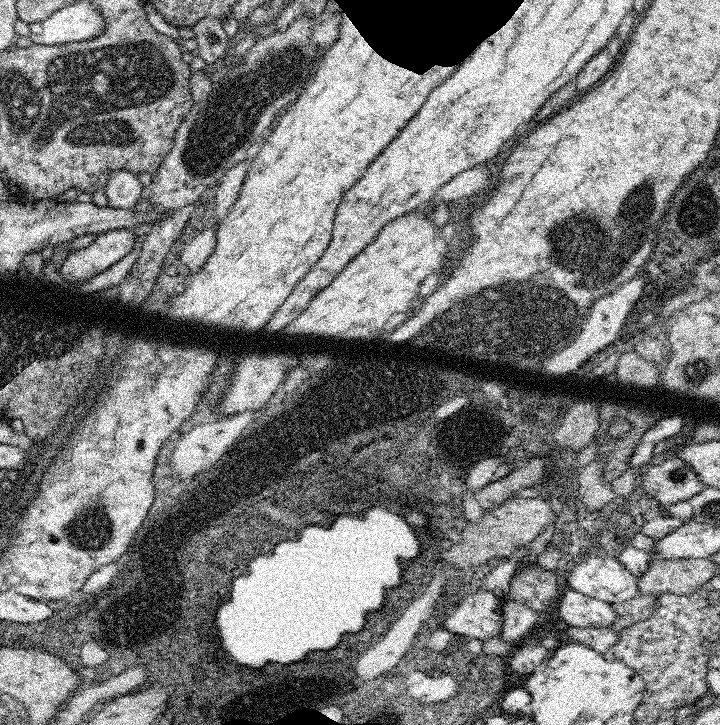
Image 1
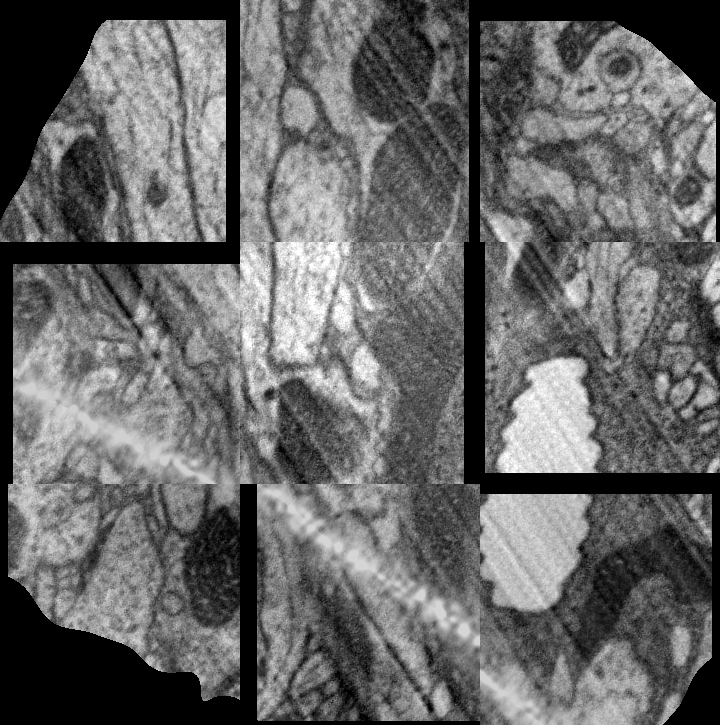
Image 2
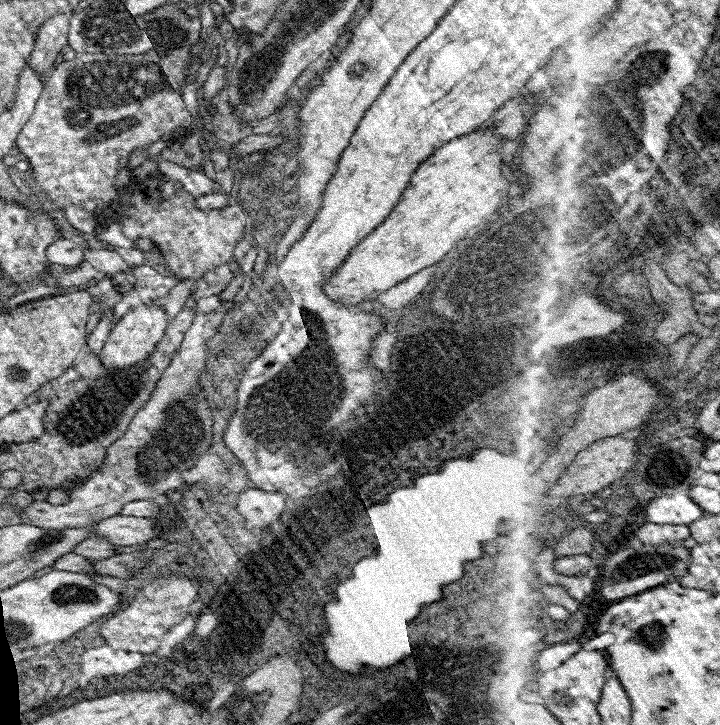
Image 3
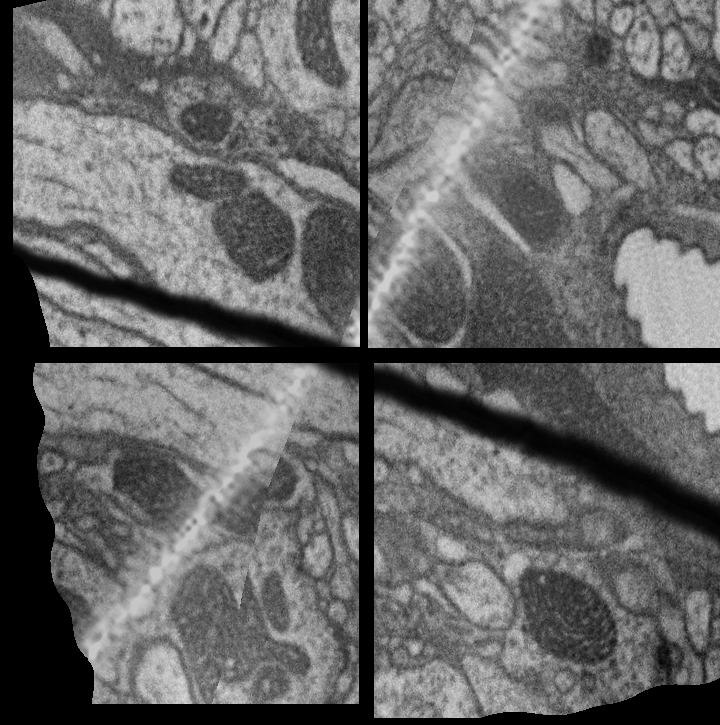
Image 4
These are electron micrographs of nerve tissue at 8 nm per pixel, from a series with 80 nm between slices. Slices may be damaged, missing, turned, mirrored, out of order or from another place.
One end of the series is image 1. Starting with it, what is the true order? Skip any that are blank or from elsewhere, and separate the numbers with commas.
1, 4, 2, 3

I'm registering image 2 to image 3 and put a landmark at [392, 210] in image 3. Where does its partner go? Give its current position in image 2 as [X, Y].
[278, 248]

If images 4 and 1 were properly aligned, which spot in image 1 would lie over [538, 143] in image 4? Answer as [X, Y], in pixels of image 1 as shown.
[547, 447]

